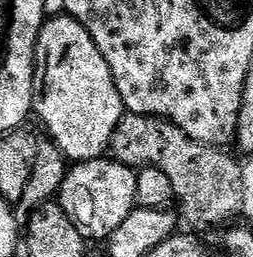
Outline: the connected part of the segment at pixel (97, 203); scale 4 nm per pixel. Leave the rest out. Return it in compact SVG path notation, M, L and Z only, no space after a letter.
M105 156L89 162L77 162L64 177L64 183L58 195L60 207L70 216L74 228L86 240L100 238L107 240L111 234L136 209L136 175L131 166L122 164Z

